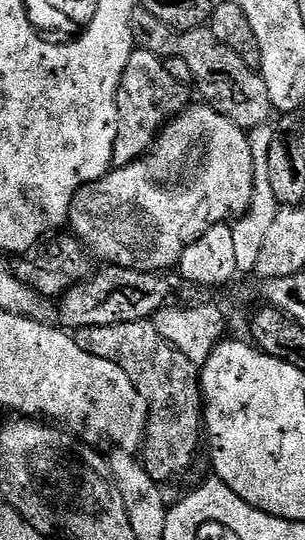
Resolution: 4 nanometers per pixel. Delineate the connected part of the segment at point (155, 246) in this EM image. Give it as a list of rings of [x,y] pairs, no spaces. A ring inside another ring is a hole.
[[[192,104],[182,115],[174,121],[163,126],[159,130],[154,145],[148,149],[143,157],[138,157],[133,163],[122,167],[112,168],[100,181],[94,181],[91,185],[80,189],[72,201],[69,229],[76,233],[96,258],[97,256],[107,265],[119,265],[123,269],[136,269],[142,273],[162,273],[176,268],[181,259],[181,255],[186,251],[187,246],[194,243],[202,233],[209,231],[209,227],[234,222],[250,207],[254,195],[254,159],[250,151],[248,134],[242,129],[238,129],[232,121],[226,121],[220,113],[215,112],[210,104]]]

